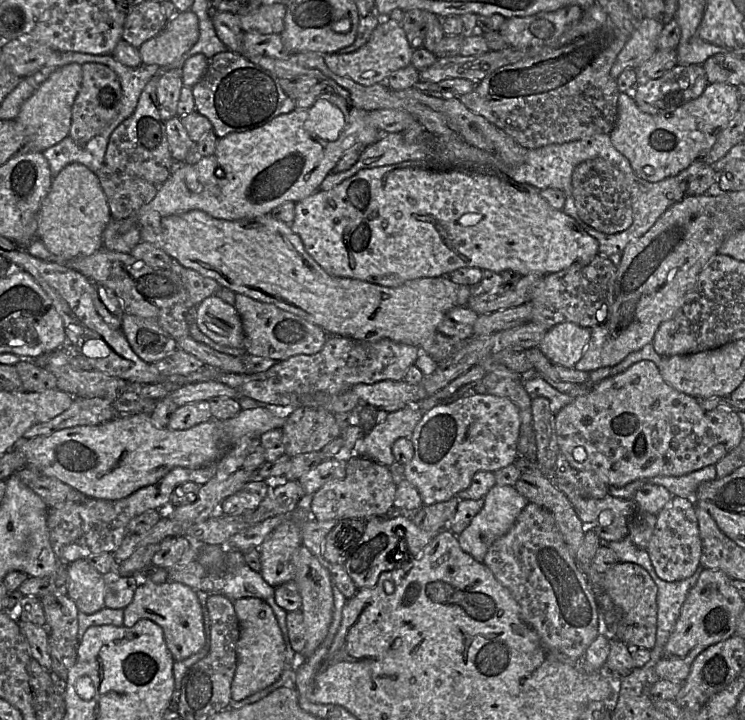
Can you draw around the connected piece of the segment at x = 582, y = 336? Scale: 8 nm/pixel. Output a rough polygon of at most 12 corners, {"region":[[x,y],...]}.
{"region":[[572,322],[538,345],[553,364],[575,368],[591,328]]}

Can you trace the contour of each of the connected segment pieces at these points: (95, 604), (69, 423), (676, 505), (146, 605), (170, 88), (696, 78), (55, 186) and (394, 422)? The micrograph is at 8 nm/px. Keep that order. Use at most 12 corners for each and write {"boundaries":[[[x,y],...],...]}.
{"boundaries":[[[87,559],[67,565],[68,596],[78,610],[105,607],[108,578]],[[74,397],[24,439],[82,425],[98,425],[119,413],[108,398]],[[673,496],[646,548],[668,582],[702,554],[695,502]],[[147,580],[123,611],[124,625],[161,626],[175,661],[205,646],[196,590]],[[181,69],[158,77],[156,97],[165,121],[177,116]],[[677,64],[628,94],[667,110],[708,85],[702,64]],[[97,176],[52,178],[36,239],[63,261],[102,248],[111,219]],[[424,411],[383,414],[354,453],[389,467],[392,446],[409,438]]]}

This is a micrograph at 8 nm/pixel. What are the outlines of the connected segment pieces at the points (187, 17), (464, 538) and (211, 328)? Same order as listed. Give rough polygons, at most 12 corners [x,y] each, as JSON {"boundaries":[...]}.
{"boundaries":[[[179,12],[139,48],[142,64],[167,66],[199,38],[199,19]],[[492,487],[458,535],[483,563],[529,501],[515,487]],[[212,295],[195,307],[214,342],[244,348],[235,306]]]}

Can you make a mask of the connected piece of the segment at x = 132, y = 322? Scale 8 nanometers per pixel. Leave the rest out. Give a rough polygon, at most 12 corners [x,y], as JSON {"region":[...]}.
{"region":[[124,314],[121,330],[133,351],[155,363],[178,348],[147,318]]}

